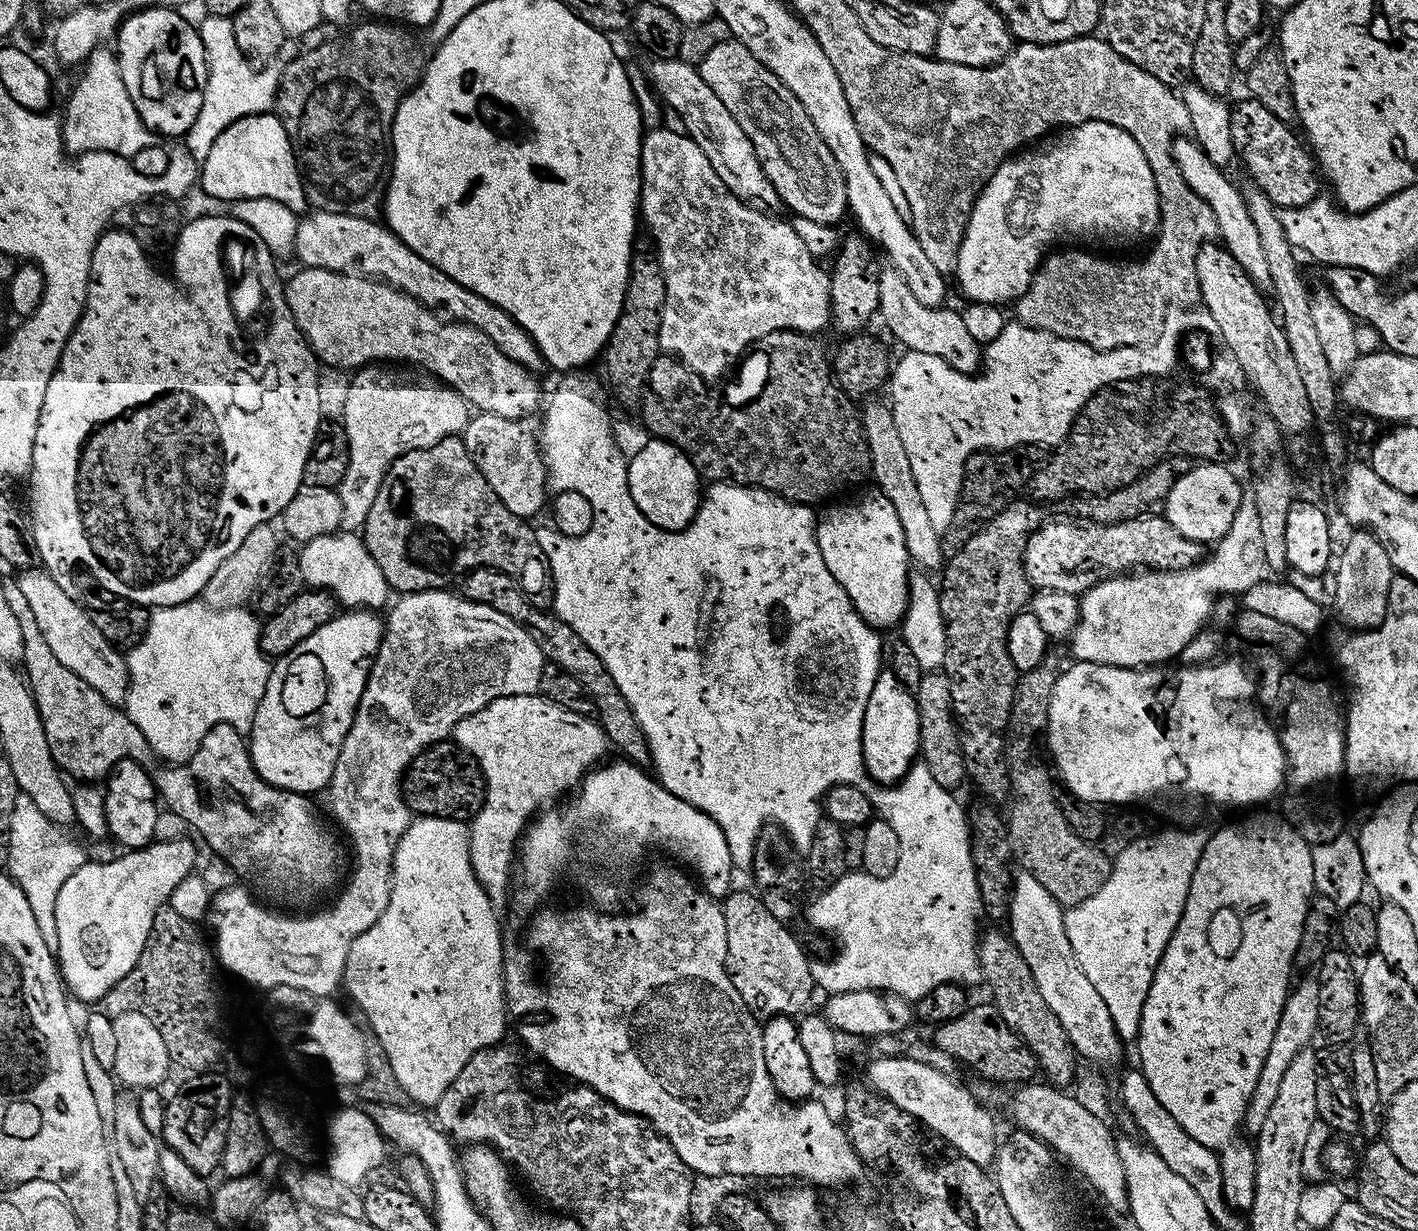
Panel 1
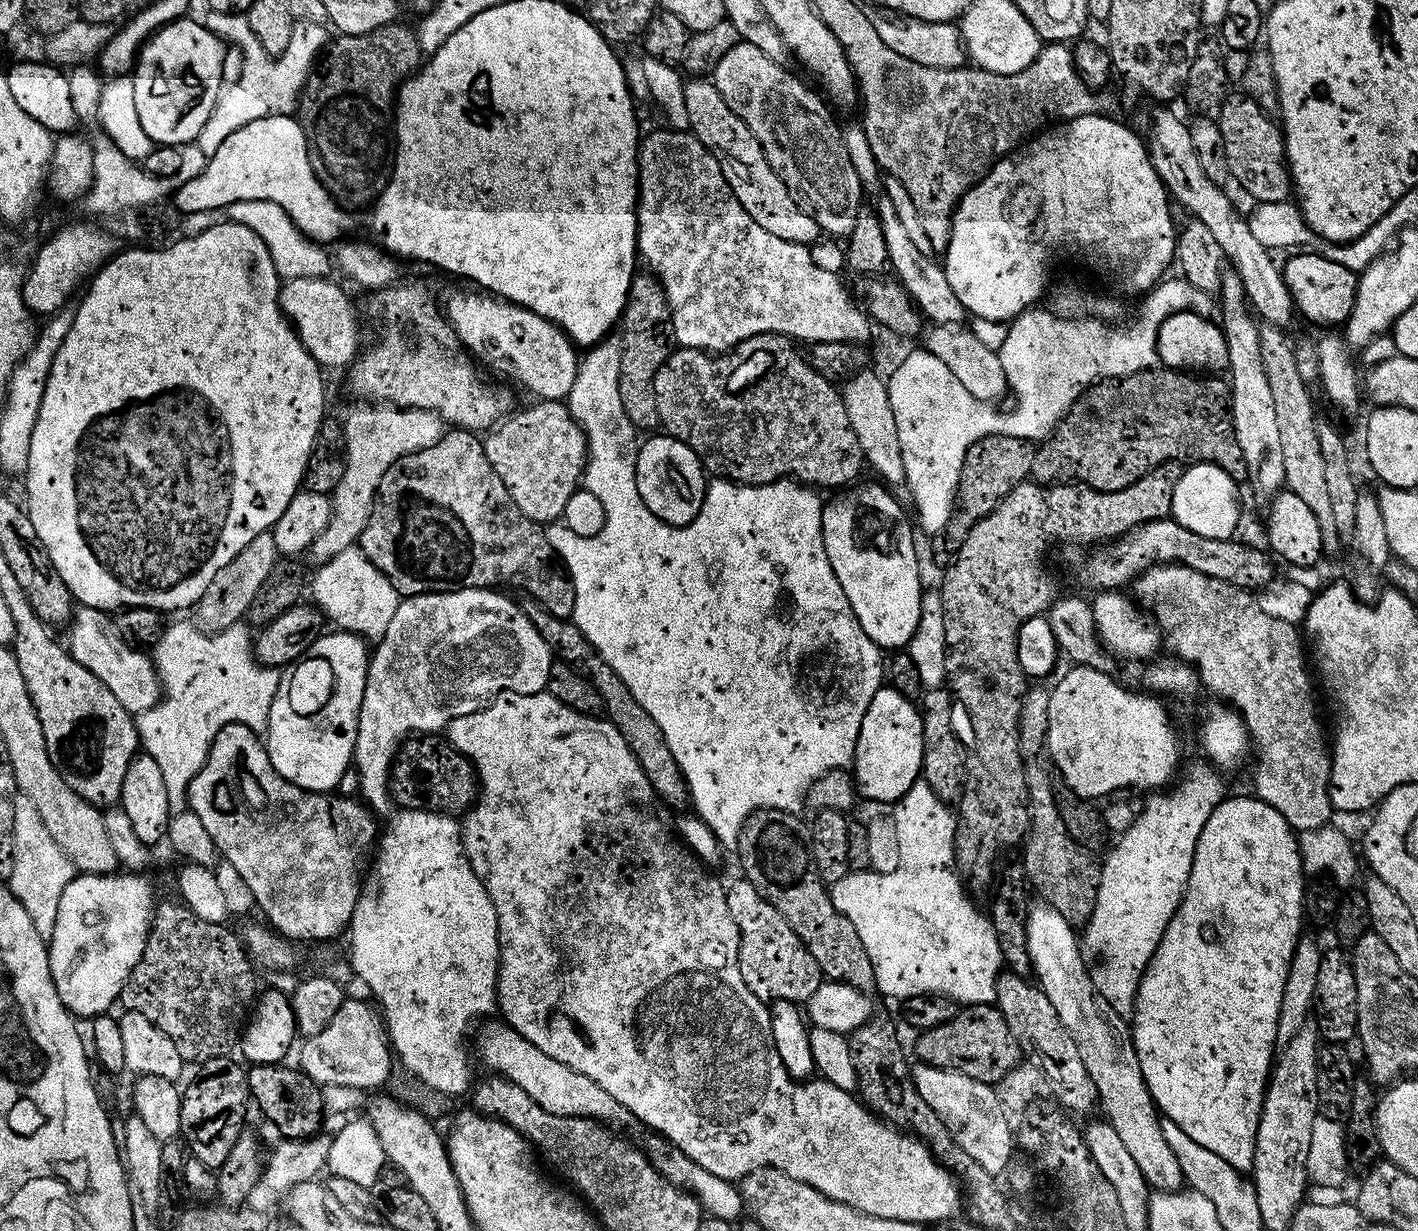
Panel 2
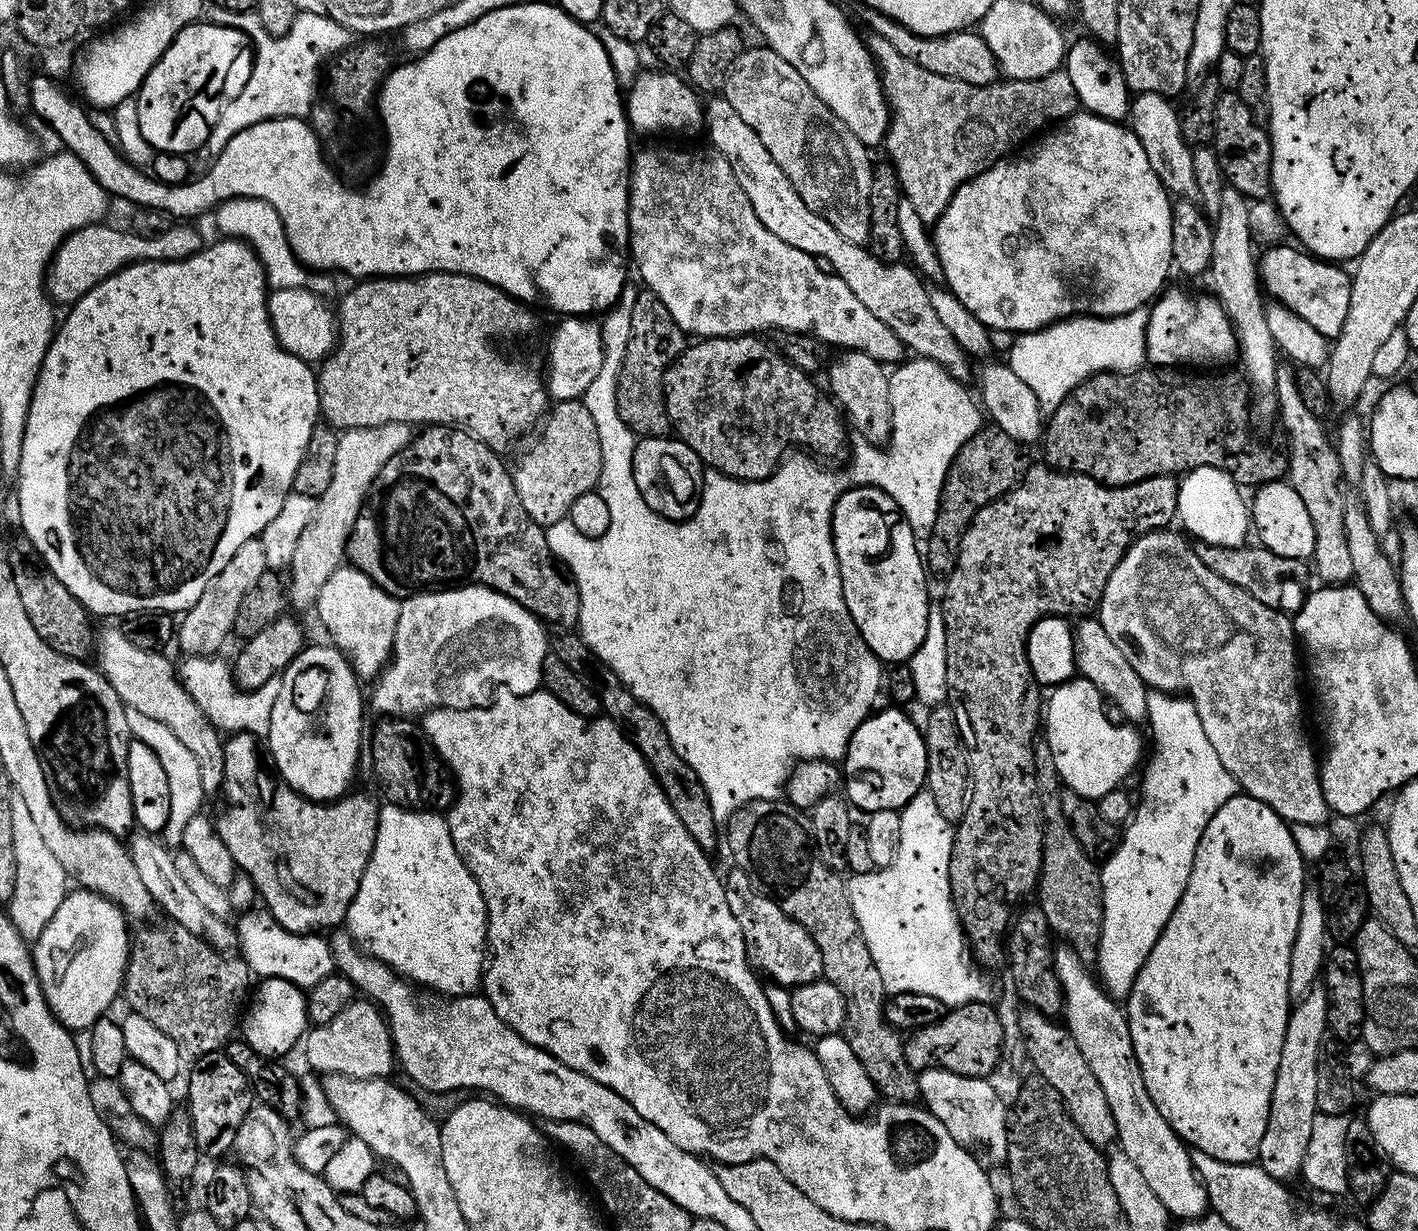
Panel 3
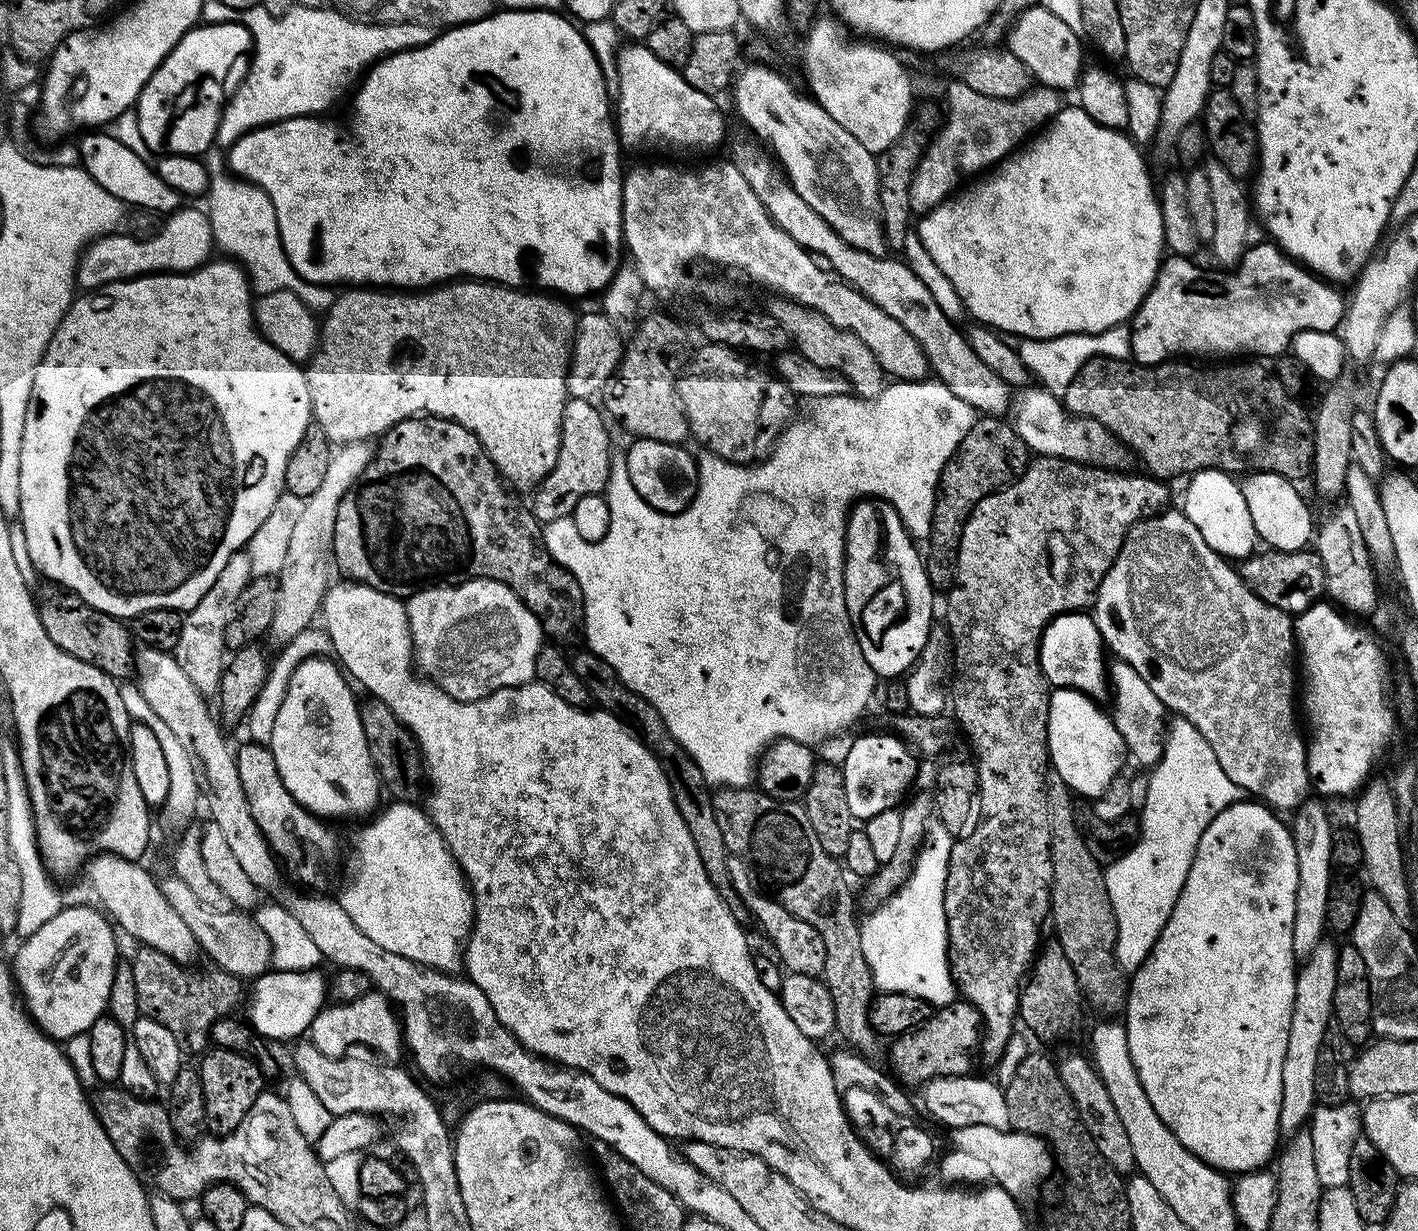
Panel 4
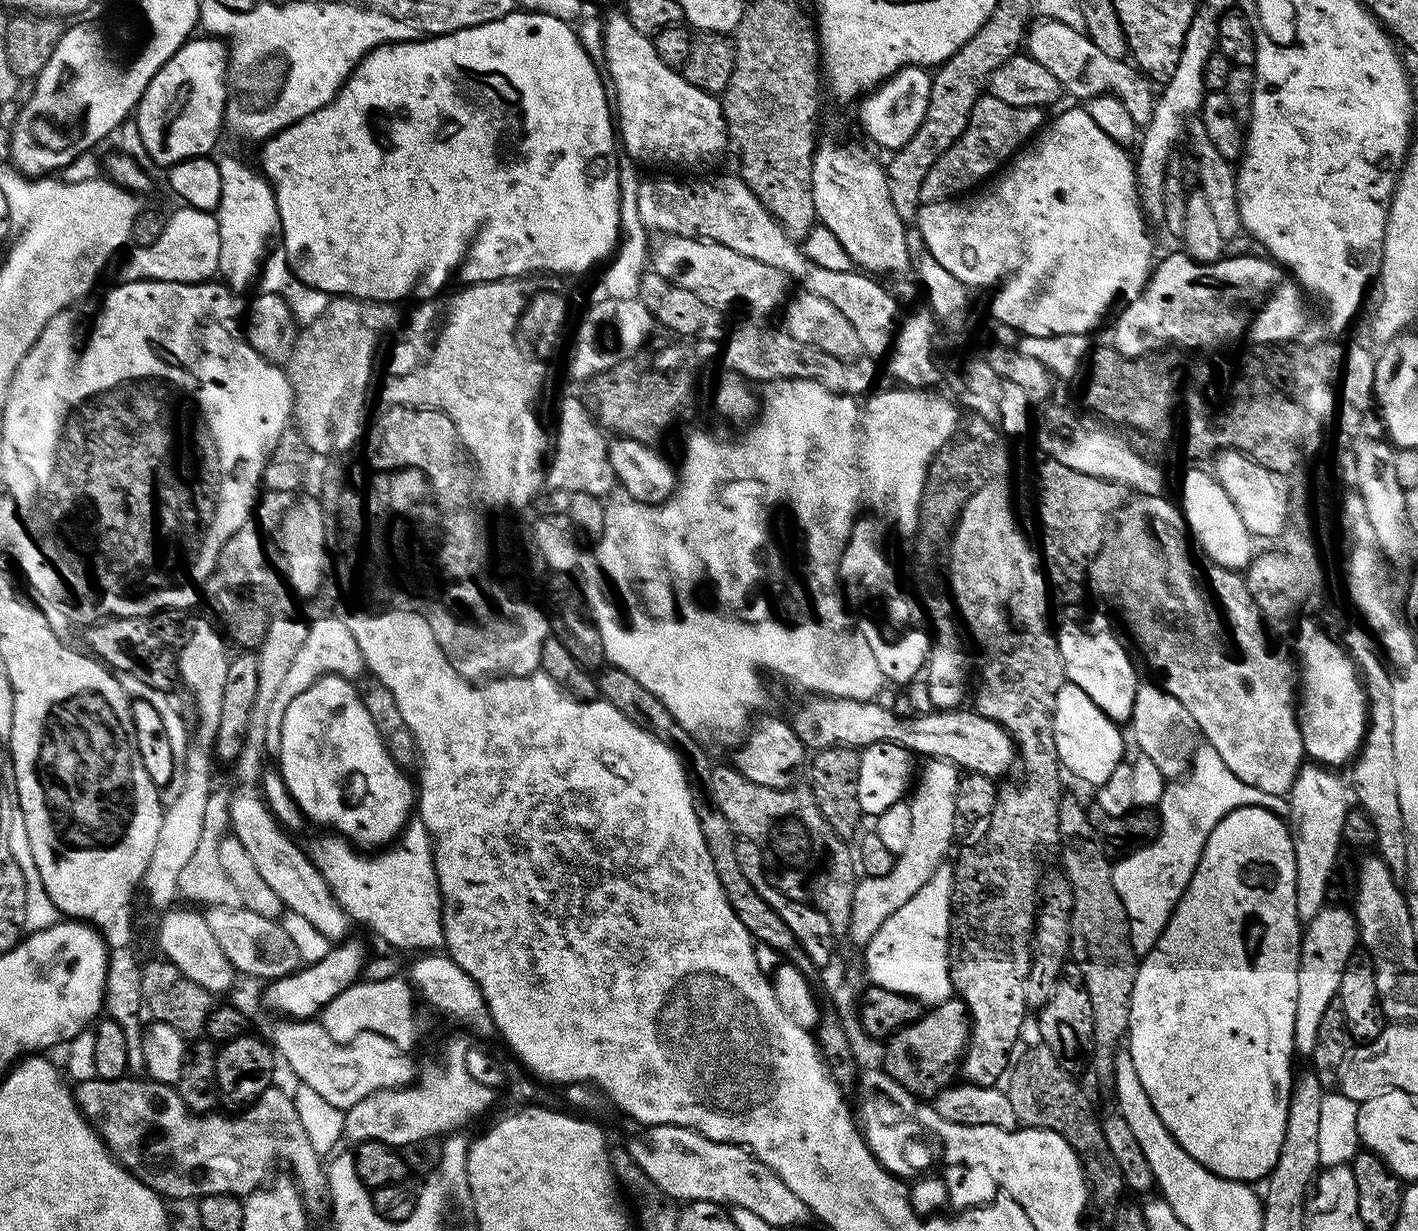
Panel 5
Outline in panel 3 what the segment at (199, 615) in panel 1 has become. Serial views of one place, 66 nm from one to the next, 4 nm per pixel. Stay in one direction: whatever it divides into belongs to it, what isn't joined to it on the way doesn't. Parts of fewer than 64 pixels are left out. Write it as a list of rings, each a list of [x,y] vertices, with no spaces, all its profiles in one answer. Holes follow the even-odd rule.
[[[188,656],[187,659],[185,659],[185,664],[182,666],[179,665],[178,668],[178,675],[184,682],[185,690],[187,690],[187,692],[196,699],[196,704],[198,707],[200,707],[200,709],[206,713],[209,720],[211,720],[212,723],[216,725],[217,729],[225,730],[224,728],[232,728],[228,730],[243,730],[246,732],[255,732],[257,734],[263,733],[268,723],[268,719],[270,718],[270,710],[274,710],[274,698],[278,698],[278,692],[281,689],[280,676],[275,676],[272,679],[268,679],[267,682],[265,682],[260,688],[257,688],[255,690],[241,690],[232,675],[232,669],[230,667],[229,661],[227,659],[225,661],[216,659],[220,658],[213,658],[212,656]],[[133,708],[127,709],[126,719],[129,722],[131,739],[146,742],[146,746],[150,746],[154,754],[158,754],[158,762],[162,762],[162,770],[166,770],[166,782],[170,785],[170,818],[164,827],[162,840],[165,845],[180,846],[183,842],[183,830],[186,824],[202,812],[200,803],[206,799],[196,756],[178,740],[174,730],[170,730],[167,724],[158,722],[154,718],[146,718],[146,714]]]

